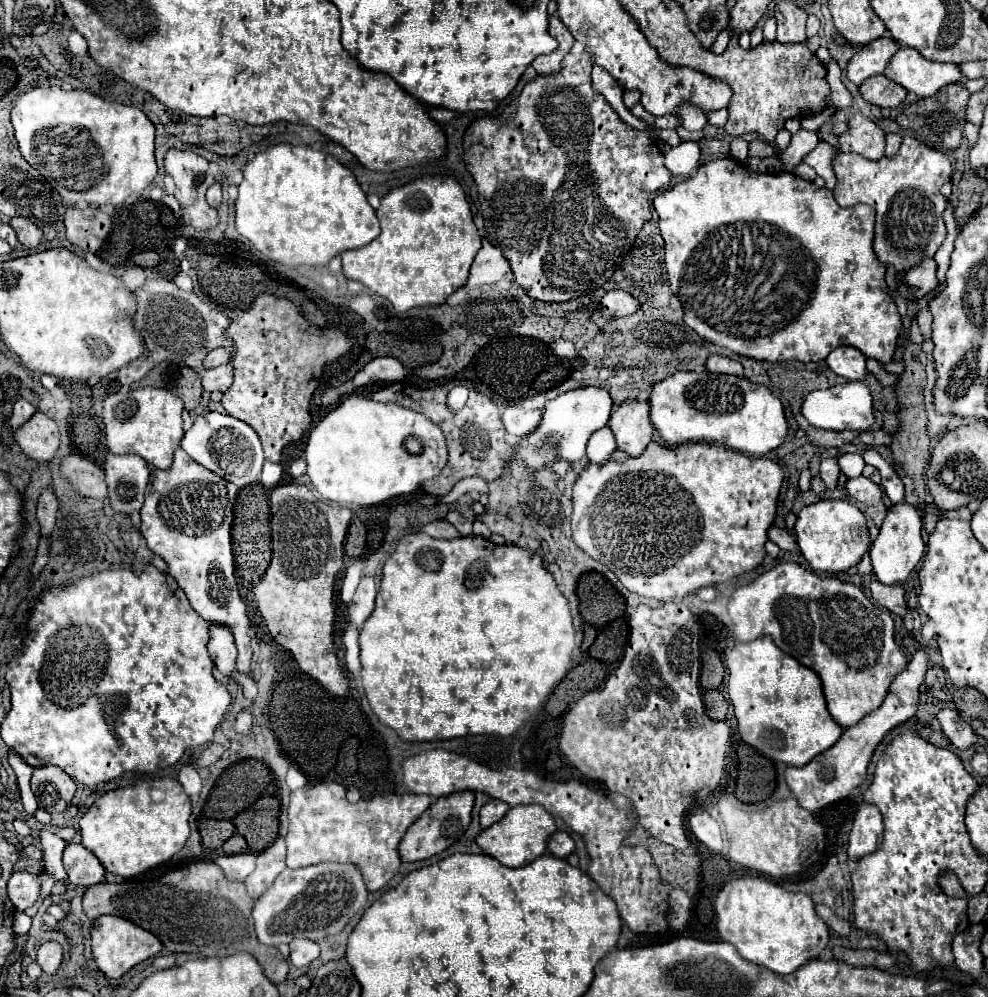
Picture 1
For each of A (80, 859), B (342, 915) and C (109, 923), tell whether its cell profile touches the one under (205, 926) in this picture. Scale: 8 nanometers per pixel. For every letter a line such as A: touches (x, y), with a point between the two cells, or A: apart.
A: touches (93, 884)
B: touches (255, 930)
C: touches (134, 923)

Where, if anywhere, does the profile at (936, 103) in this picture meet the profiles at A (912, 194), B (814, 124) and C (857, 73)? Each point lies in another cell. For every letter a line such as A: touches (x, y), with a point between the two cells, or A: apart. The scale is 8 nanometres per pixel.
A: touches (922, 141)
B: apart
C: apart

